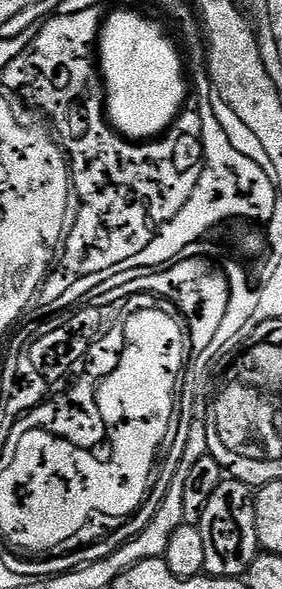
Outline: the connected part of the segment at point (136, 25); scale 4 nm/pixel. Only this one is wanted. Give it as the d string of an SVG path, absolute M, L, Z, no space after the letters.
M114 16L102 26L96 49L97 67L100 69L101 83L104 85L105 102L112 117L116 131L126 140L141 142L151 137L158 129L167 125L172 115L179 109L180 77L178 61L166 40L162 40L162 32L154 28L154 24L146 24L146 20L138 20L138 16Z

